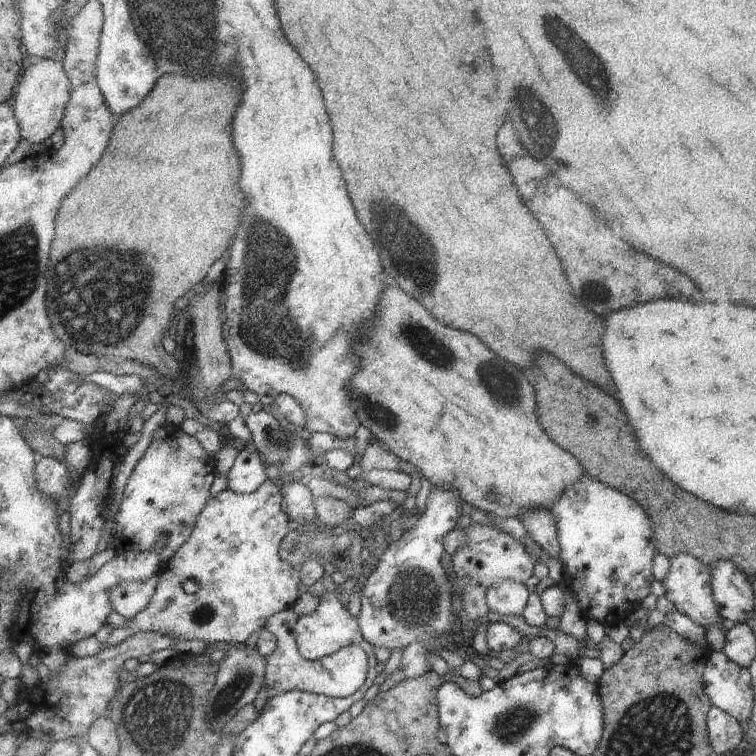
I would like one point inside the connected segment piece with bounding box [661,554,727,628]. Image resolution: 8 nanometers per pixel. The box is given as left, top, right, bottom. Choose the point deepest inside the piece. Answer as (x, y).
(687, 587)

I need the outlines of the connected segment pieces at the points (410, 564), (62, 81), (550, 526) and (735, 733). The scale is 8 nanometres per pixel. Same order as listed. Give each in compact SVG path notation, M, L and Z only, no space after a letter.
M433 486L425 511L410 529L380 554L372 573L365 578L357 618L365 640L375 648L387 648L391 652L421 643L427 652L438 655L435 644L447 649L456 641L458 600L441 556L446 552L445 537L458 527L462 502L454 489Z
M40 59L38 62L27 67L21 73L21 81L17 84L15 97L11 103L14 113L20 122L21 134L31 143L45 142L53 136L53 132L61 127L65 111L72 100L72 82L67 74L62 59Z
M532 509L524 513L519 521L524 529L529 533L533 542L543 550L553 560L560 560L560 546L558 540L558 530L556 522L551 516L551 512L545 509Z
M710 705L706 712L705 726L708 743L717 755L726 755L735 750L737 744L745 744L744 726L720 708Z

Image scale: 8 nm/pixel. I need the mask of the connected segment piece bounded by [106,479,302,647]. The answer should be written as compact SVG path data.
M267 479L254 493L241 494L227 488L211 497L199 513L196 531L186 540L185 546L173 556L173 560L164 561L148 607L134 619L129 619L126 627L113 629L106 638L107 646L117 646L143 631L179 640L245 645L253 632L259 634L259 630L265 628L271 616L291 609L300 597L302 580L298 568L285 562L279 554L283 539L290 533L290 516L281 508L283 501L280 483L271 479Z

